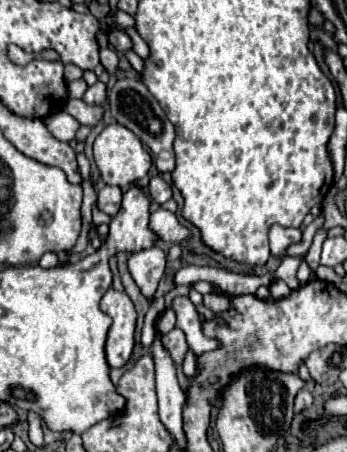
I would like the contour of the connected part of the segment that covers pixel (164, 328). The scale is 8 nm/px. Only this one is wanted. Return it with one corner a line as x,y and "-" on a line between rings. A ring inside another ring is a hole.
169,308
169,310
165,310
165,312
161,312
159,314
159,318
157,318
157,330
159,332
171,332
175,328
175,314
173,314
173,310

